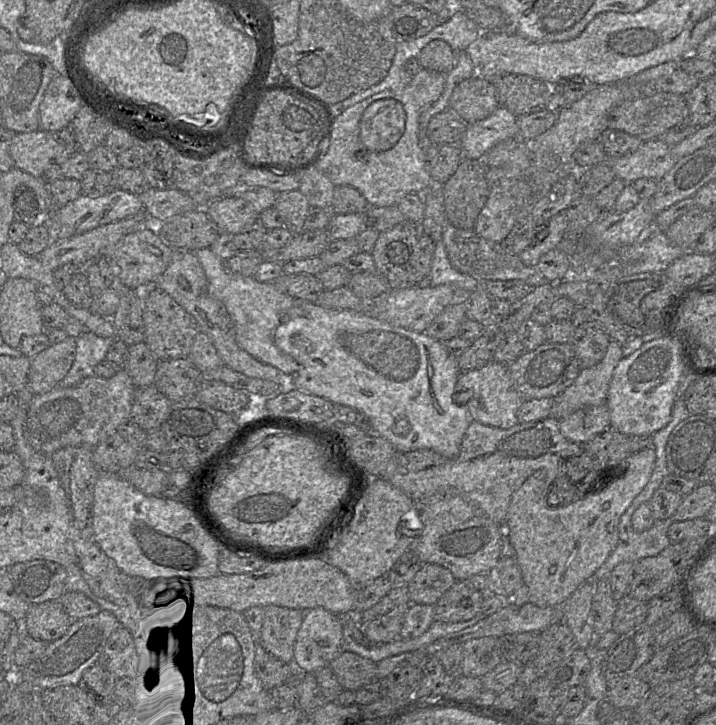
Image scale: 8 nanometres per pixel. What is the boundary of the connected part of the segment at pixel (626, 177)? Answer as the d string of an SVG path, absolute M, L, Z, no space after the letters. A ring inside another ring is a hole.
M661 139L643 141L636 151L619 158L607 157L605 162L602 163L607 163L614 172L615 177L627 184L631 184L640 178L652 179L658 182L678 161L672 156L671 147Z

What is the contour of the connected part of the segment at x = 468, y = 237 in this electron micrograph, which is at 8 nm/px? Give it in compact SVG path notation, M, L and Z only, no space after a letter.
M447 221L442 234L451 265L459 272L472 276L480 283L489 281L522 281L532 287L547 282L534 267L526 266L519 256L507 253L501 243L489 241L472 231L455 228Z

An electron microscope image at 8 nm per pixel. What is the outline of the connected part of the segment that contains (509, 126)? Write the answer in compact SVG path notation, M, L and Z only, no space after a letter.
M498 106L485 119L468 125L459 147L464 157L483 160L494 145L517 137L517 116L507 108Z

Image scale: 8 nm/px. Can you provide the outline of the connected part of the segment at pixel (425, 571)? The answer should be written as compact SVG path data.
M422 564L407 585L409 603L434 606L456 582L450 570L438 564Z

